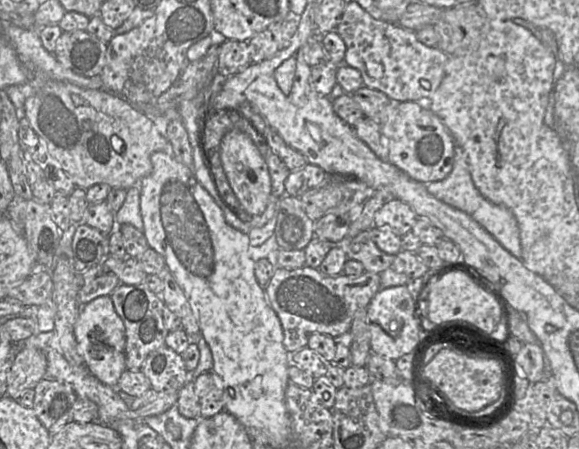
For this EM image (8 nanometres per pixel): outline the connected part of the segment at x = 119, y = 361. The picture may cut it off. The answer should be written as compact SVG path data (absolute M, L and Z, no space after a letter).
M109 296L98 297L84 304L74 326L78 353L83 357L87 368L101 383L117 387L126 369L125 365L125 326L116 313Z

